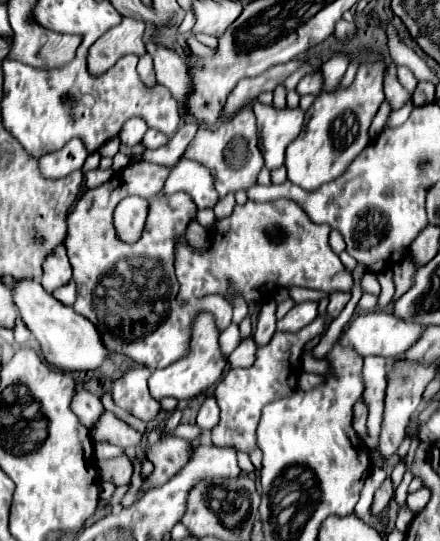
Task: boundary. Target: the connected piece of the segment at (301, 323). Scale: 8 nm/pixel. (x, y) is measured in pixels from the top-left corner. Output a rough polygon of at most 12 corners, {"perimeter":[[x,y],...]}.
{"perimeter":[[318,302],[296,304],[276,332],[298,332],[318,316]]}

